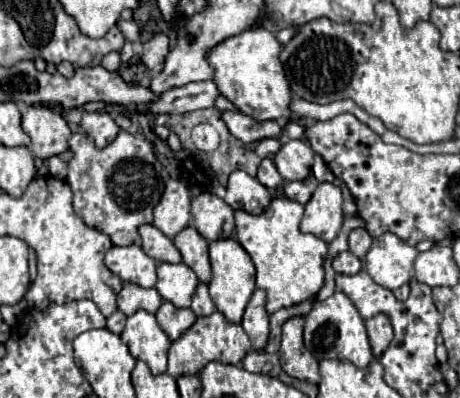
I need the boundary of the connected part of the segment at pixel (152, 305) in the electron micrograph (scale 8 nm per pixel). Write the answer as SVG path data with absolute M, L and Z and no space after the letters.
M126 282L118 294L118 308L130 316L136 310L146 310L146 312L156 312L162 302L162 296L158 294L156 288L142 288L138 284Z

